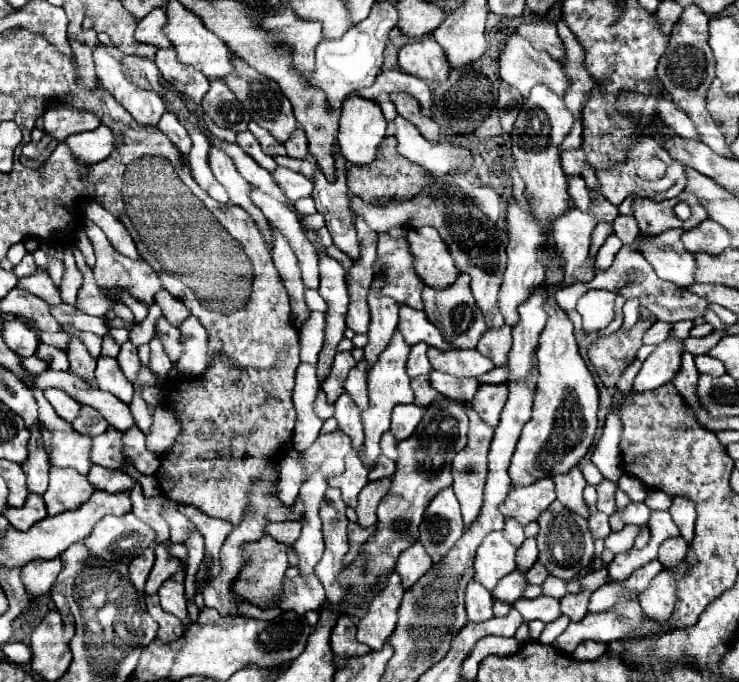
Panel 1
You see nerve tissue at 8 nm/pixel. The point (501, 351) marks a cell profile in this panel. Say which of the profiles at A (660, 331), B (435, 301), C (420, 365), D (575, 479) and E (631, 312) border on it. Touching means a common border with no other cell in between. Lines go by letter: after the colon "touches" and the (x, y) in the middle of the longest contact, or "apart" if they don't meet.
A: apart
B: touches (480, 338)
C: apart
D: apart
E: apart

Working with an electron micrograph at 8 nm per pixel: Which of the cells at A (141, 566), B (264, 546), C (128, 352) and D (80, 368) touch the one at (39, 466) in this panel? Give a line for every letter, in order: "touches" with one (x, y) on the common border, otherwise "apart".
A: apart
B: apart
C: apart
D: apart

